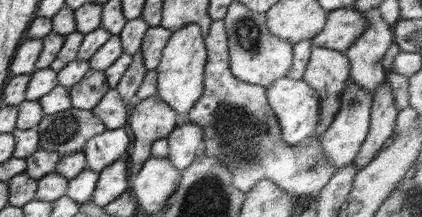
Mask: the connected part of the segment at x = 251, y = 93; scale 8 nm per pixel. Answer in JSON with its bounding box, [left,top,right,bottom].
[185,20,336,197]

